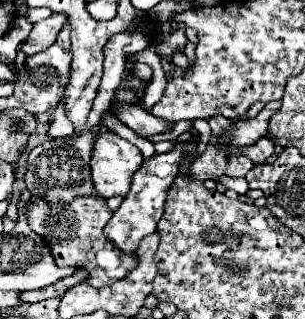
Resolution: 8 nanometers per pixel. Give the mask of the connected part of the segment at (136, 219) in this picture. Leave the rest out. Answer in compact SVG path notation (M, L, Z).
M177 144L171 152L155 154L153 158L145 160L143 166L137 170L137 174L133 176L133 184L131 184L129 194L125 196L123 204L113 212L109 224L103 230L105 236L111 242L115 242L115 246L121 252L137 256L137 246L139 246L141 238L145 238L147 234L153 234L157 230L157 222L163 216L163 204L165 204L167 188L171 186L171 182L177 174L177 166L179 166L181 158L187 154L195 154L195 148L189 144Z

